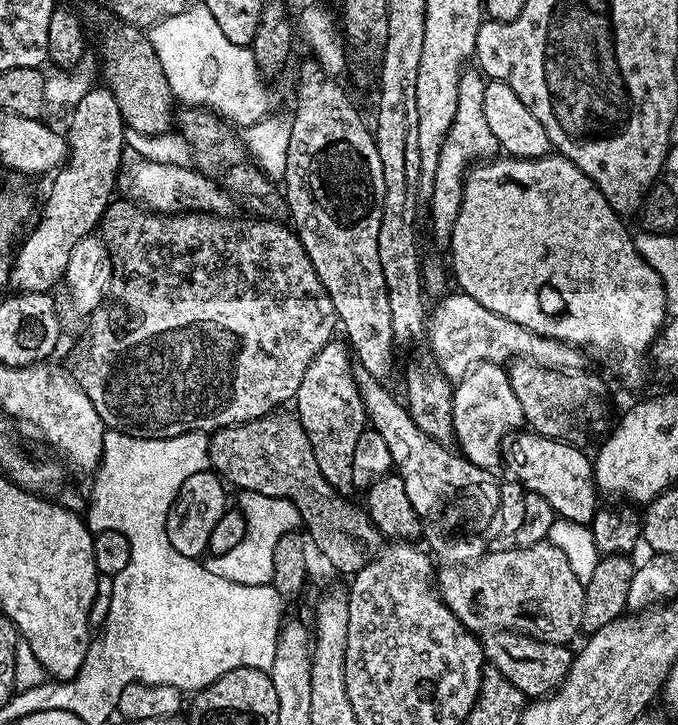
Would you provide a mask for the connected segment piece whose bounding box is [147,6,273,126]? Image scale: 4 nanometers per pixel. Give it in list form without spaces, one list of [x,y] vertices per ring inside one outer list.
[[[190,6],[182,14],[174,14],[152,25],[147,35],[154,46],[154,54],[158,54],[158,62],[162,62],[162,71],[166,74],[166,82],[170,82],[173,97],[177,101],[182,100],[183,105],[203,108],[223,118],[229,125],[240,126],[257,123],[273,111],[272,96],[264,85],[266,77],[260,71],[251,47],[234,46],[234,42],[222,34],[222,26],[214,22],[214,14],[210,14],[210,10],[202,6]]]

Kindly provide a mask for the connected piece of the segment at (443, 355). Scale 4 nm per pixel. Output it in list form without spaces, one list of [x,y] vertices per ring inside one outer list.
[[[453,291],[437,304],[440,305],[433,312],[431,309],[426,320],[426,339],[442,374],[453,382],[459,382],[478,364],[503,365],[513,358],[533,360],[534,363],[547,368],[581,367],[582,352],[579,347],[534,334],[518,326],[518,322],[512,322],[510,318],[504,318],[502,314],[488,310],[486,306],[482,306],[482,302],[476,302],[465,292]]]

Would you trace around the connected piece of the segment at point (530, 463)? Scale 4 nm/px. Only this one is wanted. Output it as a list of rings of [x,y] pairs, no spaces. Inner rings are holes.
[[[531,430],[517,431],[514,439],[512,449],[509,452],[507,449],[506,460],[508,456],[509,470],[525,484],[525,489],[546,498],[559,519],[591,525],[598,511],[593,461],[589,457],[587,460],[577,445],[551,440]]]

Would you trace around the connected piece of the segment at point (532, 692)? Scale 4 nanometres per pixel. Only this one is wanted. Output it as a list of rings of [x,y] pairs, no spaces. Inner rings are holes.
[[[492,630],[483,637],[484,659],[526,698],[542,698],[559,689],[560,685],[569,679],[568,667],[574,664],[574,656],[562,644],[551,644],[522,632],[511,630]]]

